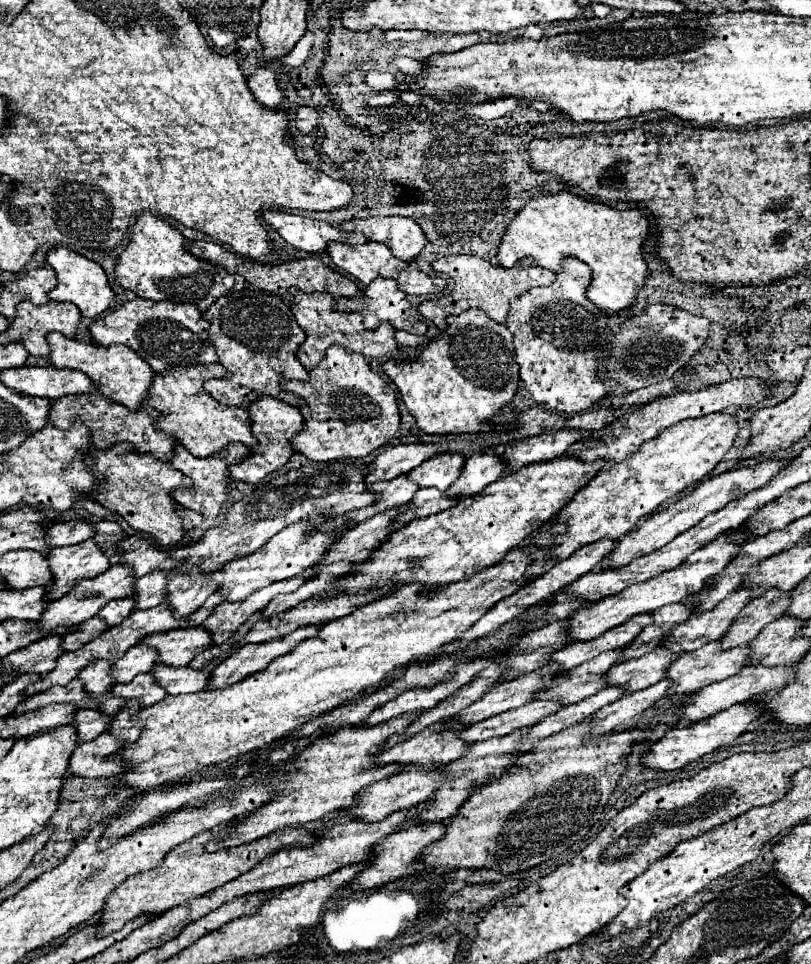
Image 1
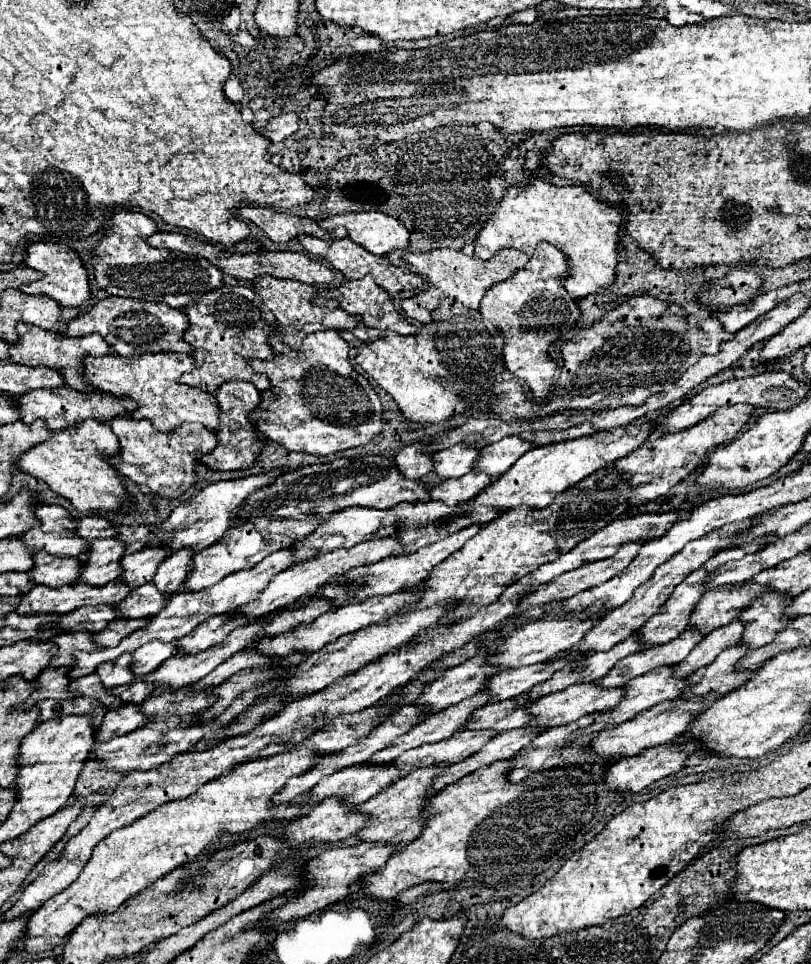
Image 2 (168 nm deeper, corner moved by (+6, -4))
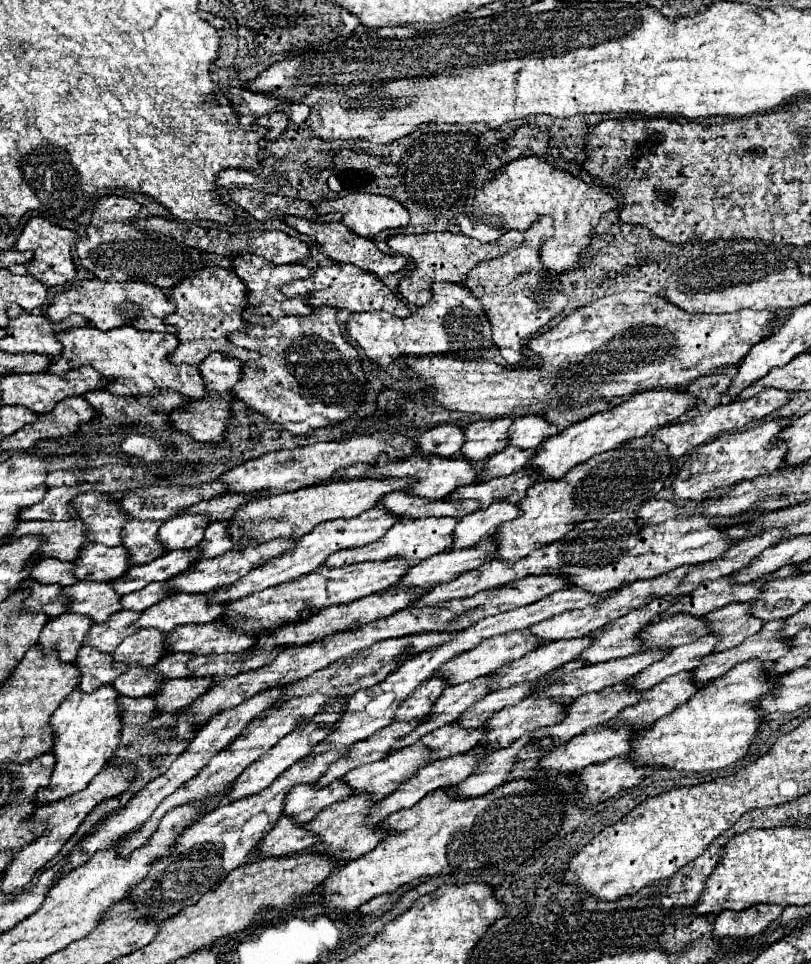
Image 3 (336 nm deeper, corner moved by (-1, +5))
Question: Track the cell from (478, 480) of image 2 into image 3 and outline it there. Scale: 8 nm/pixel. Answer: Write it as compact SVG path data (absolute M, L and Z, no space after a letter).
M506 447L504 451L488 457L484 461L484 469L478 473L478 483L484 483L488 479L496 479L496 477L508 477L516 471L520 471L522 467L526 467L532 459L536 449L514 449L514 447Z

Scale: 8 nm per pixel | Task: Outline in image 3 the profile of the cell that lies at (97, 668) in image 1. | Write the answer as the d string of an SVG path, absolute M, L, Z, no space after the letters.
M144 629L124 639L112 655L114 661L124 663L126 667L150 667L156 659L160 659L160 653L164 653L164 633Z

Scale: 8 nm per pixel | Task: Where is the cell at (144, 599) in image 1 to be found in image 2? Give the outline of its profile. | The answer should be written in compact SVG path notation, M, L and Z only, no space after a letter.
M181 548L175 554L171 554L157 570L153 584L163 592L177 592L181 584L185 582L185 576L189 576L189 568L193 568L193 548Z

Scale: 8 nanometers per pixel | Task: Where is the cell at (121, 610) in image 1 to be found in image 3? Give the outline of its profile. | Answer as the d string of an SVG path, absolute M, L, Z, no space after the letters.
M266 543L264 547L252 547L252 551L248 551L248 555L236 555L234 551L228 551L216 559L202 559L200 563L192 563L190 569L174 575L168 581L168 585L176 593L186 593L186 595L208 593L208 591L214 591L216 587L224 587L224 585L240 579L240 575L246 575L256 563L264 563L264 559L272 559L272 555L280 555L280 551L284 551L284 547L292 547L292 543Z

